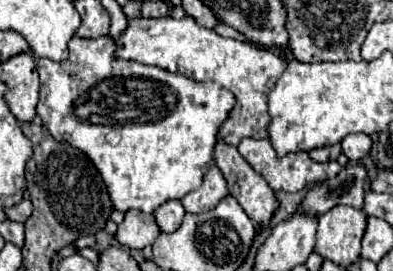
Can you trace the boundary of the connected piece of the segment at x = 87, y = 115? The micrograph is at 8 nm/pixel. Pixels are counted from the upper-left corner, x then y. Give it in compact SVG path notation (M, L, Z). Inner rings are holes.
M107 35L99 39L73 37L69 41L69 57L65 61L49 61L45 57L37 59L37 73L41 79L37 115L43 119L43 127L49 129L55 141L65 141L75 149L81 149L81 153L93 161L109 189L113 209L123 213L129 209L153 213L161 203L181 199L201 185L203 175L213 163L211 151L217 143L217 129L227 119L235 99L227 89L221 89L215 83L195 83L179 73L169 73L159 67L113 59L115 49L113 39ZM167 91L177 101L169 101ZM109 131L119 135L119 143L115 147L107 143Z

